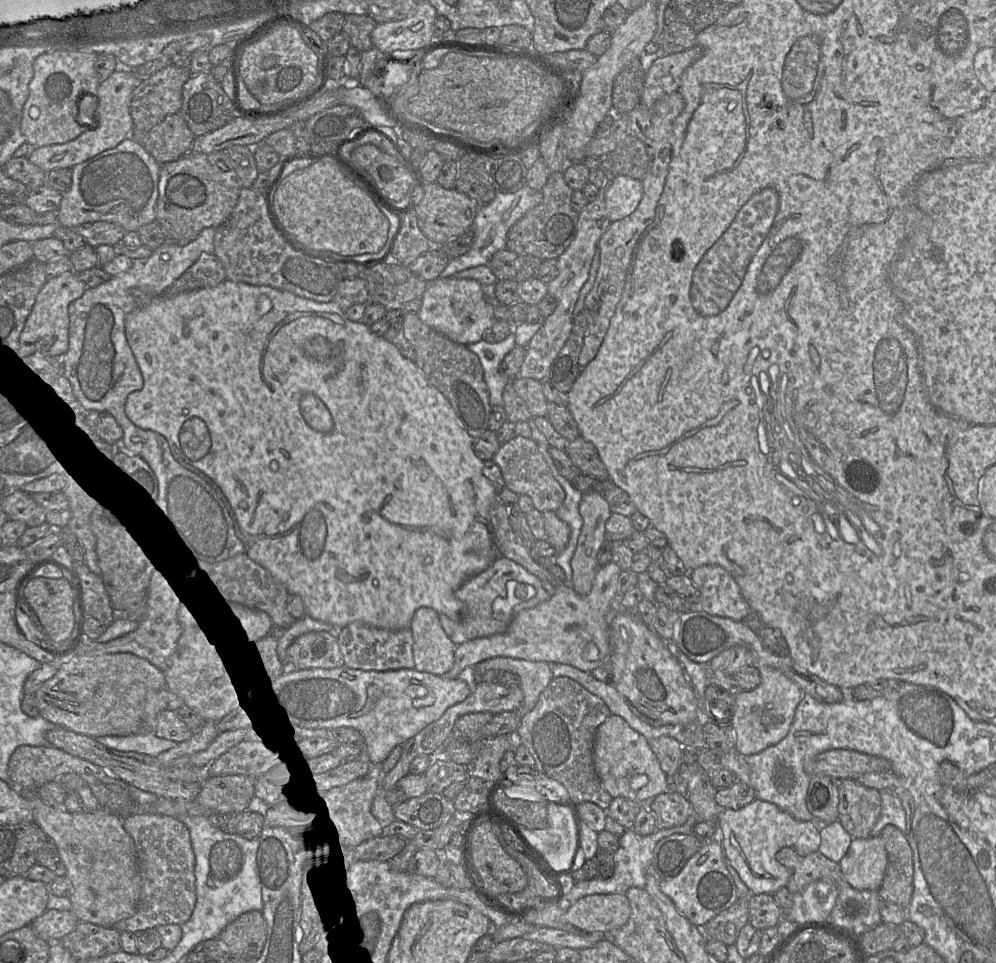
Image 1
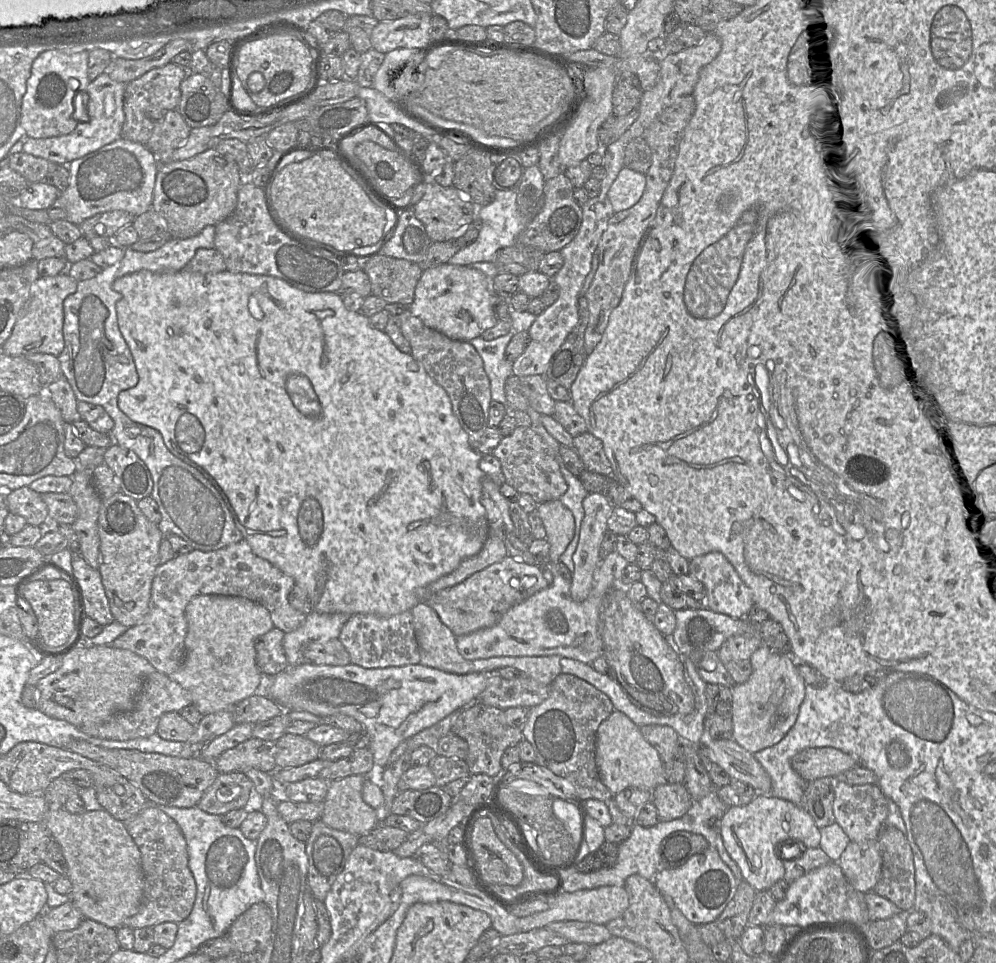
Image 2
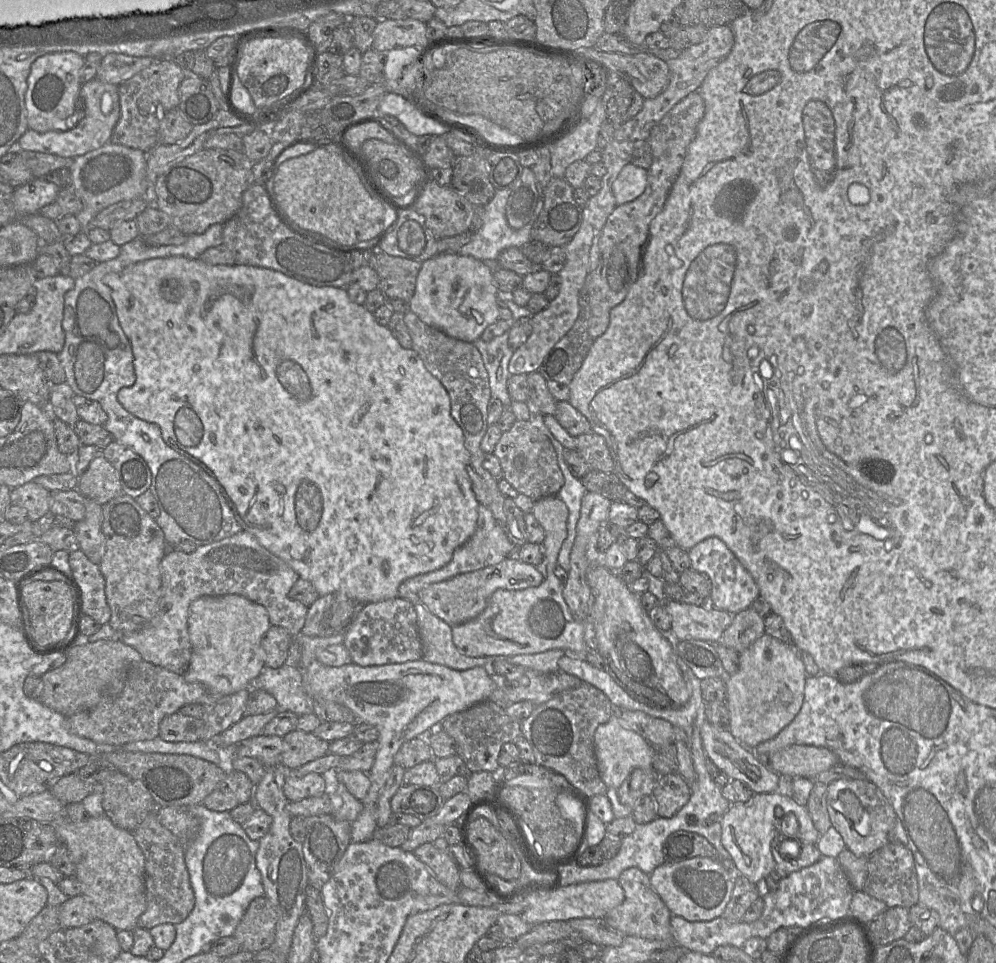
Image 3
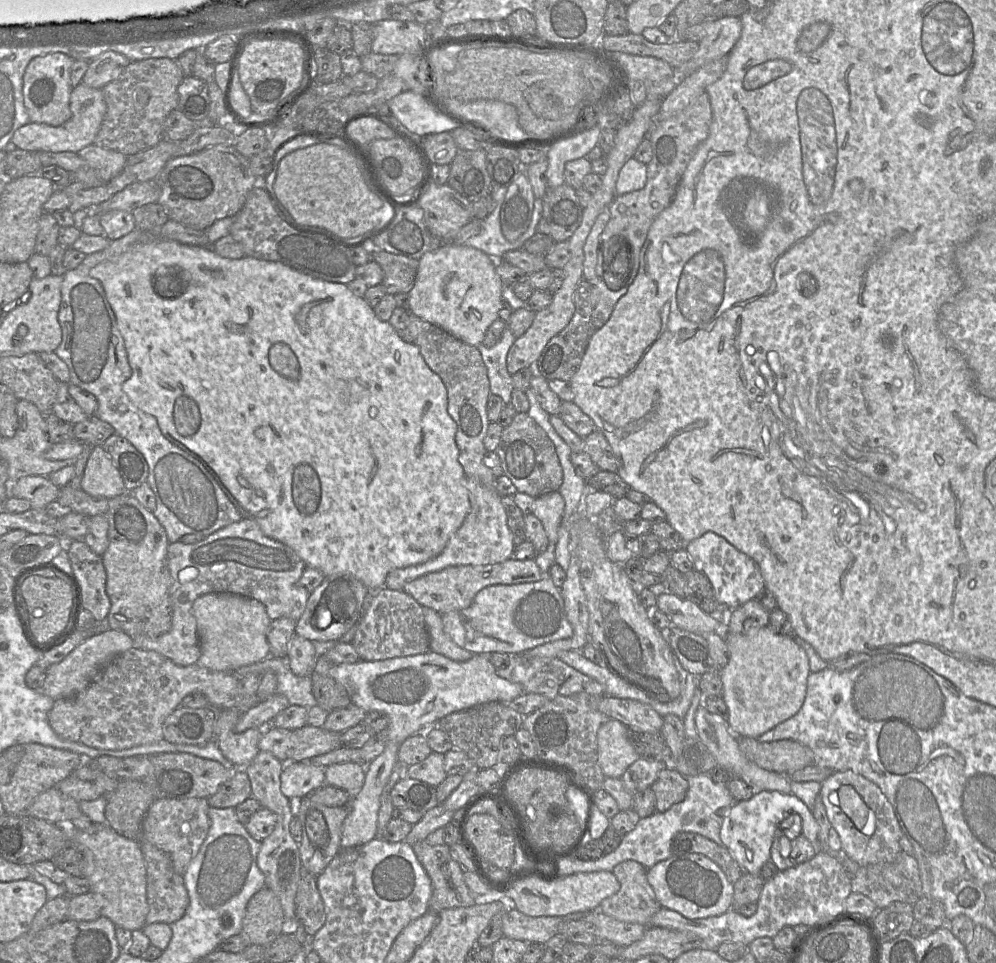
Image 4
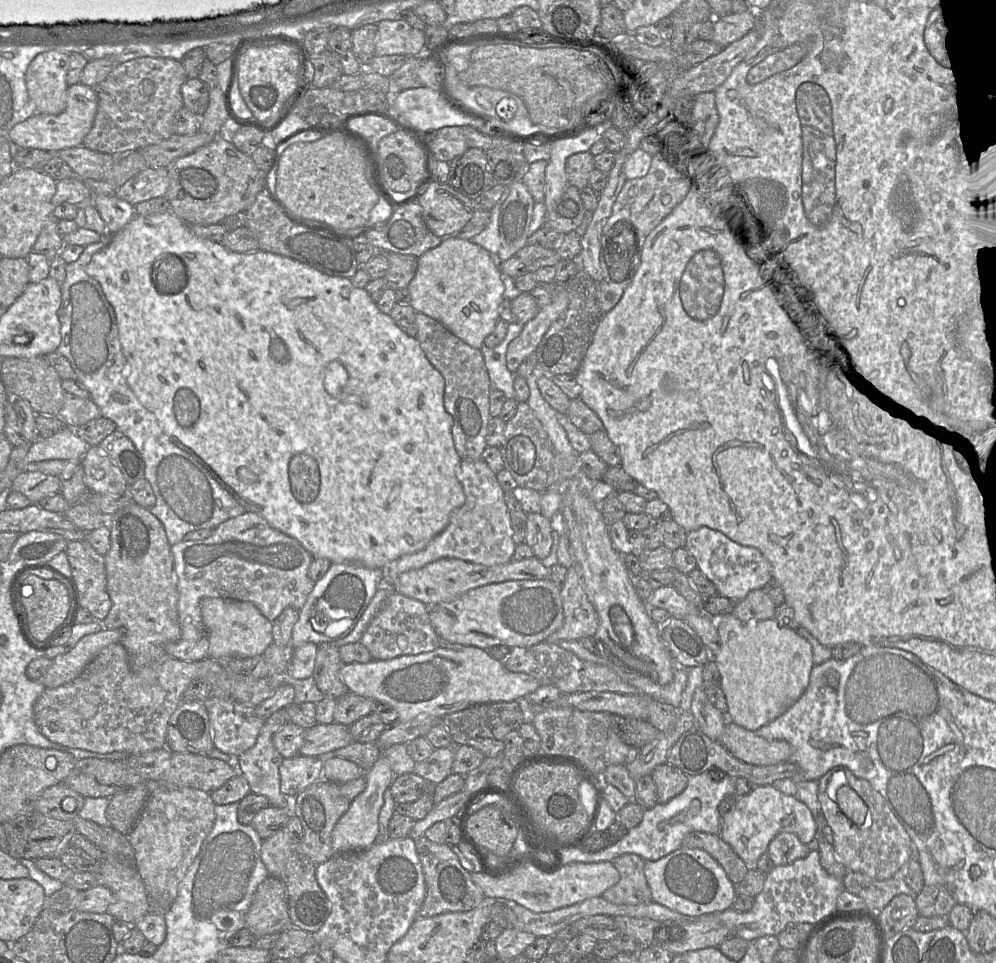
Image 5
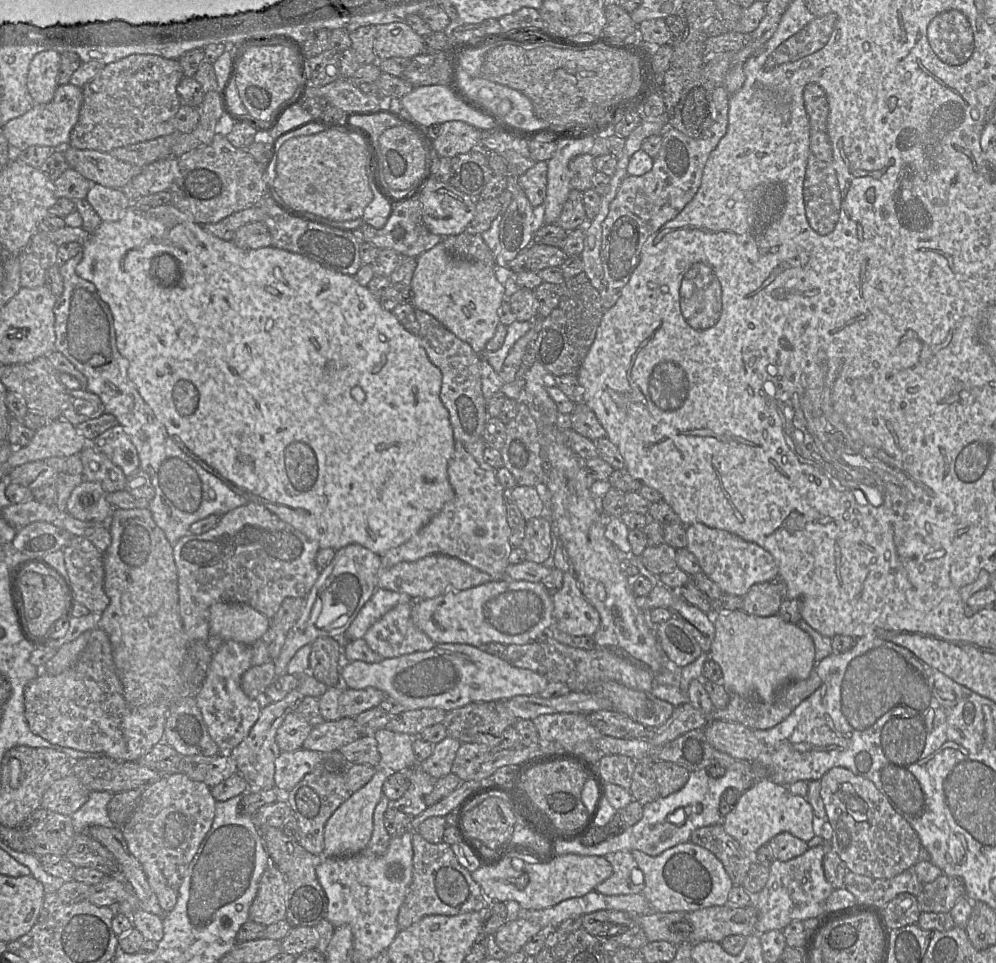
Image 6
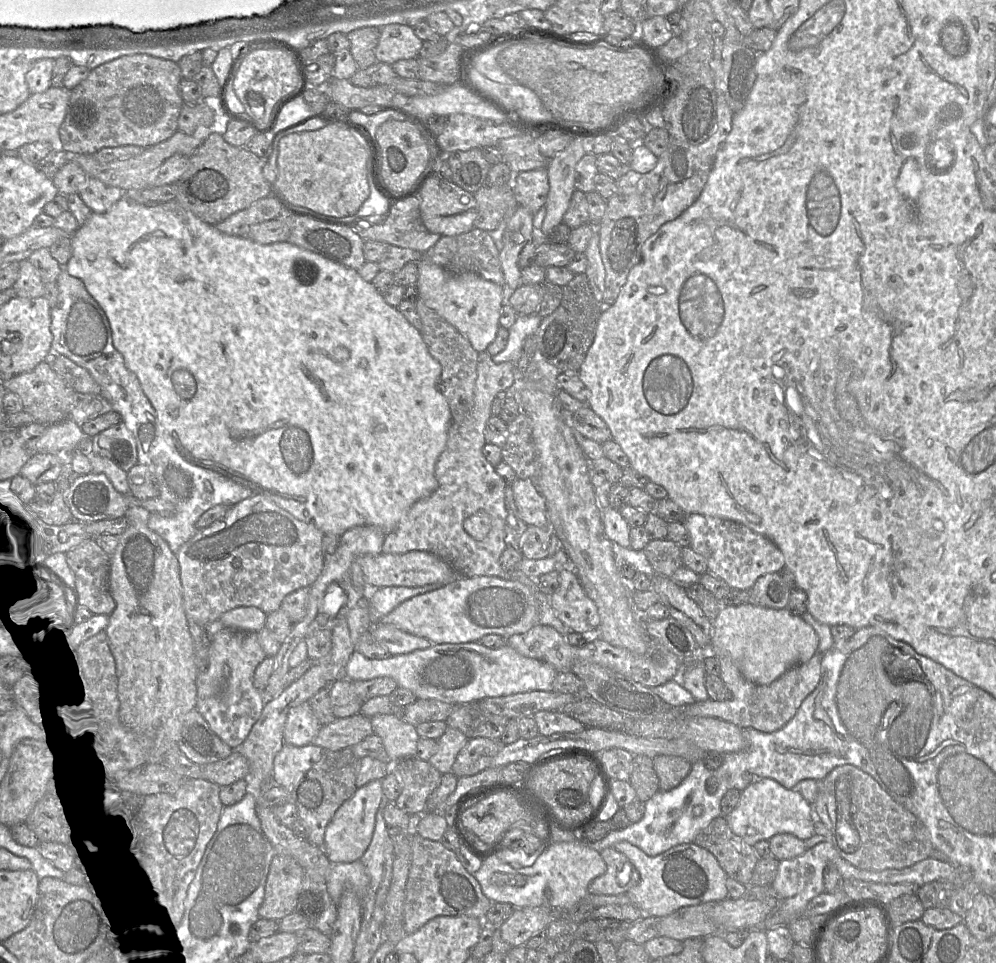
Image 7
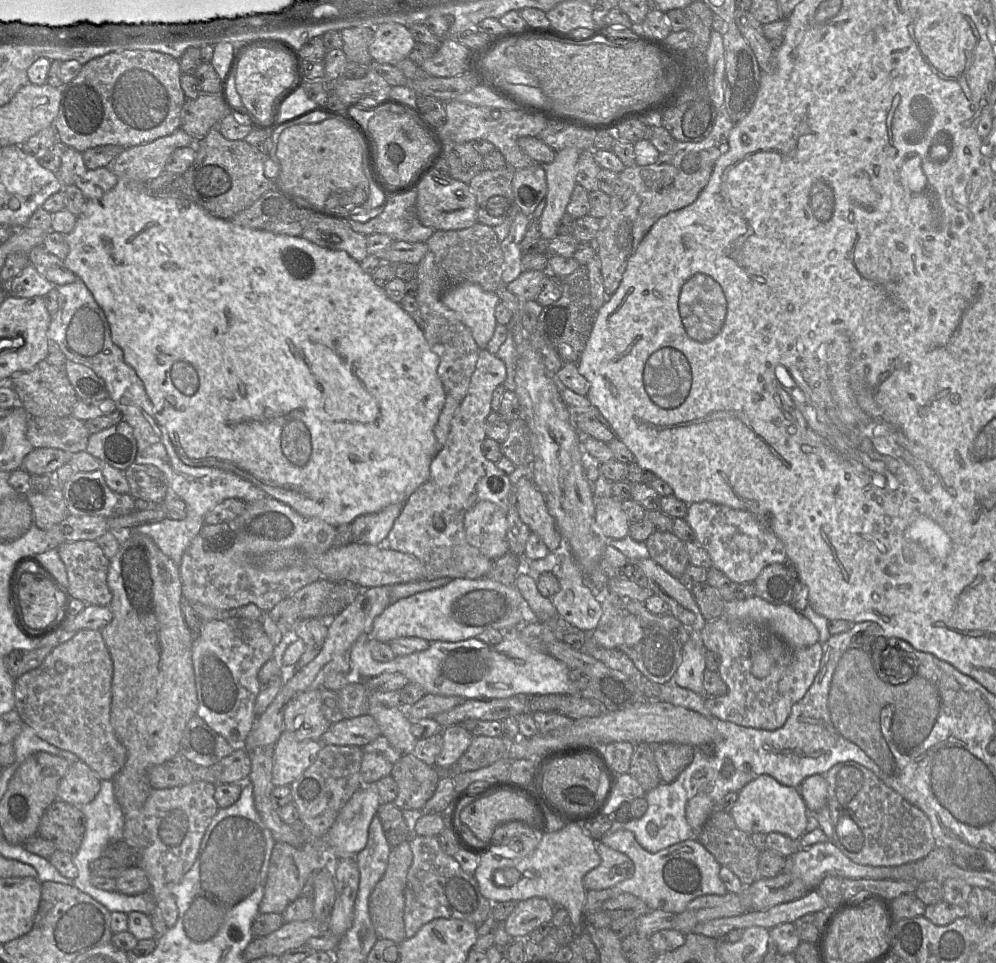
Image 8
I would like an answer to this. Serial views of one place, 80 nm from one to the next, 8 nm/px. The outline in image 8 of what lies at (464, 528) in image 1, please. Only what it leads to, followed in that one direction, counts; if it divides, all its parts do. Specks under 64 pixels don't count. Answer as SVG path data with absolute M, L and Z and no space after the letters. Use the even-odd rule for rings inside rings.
M130 177L118 178L116 185L106 192L102 198L86 200L85 208L77 216L75 226L66 235L66 240L69 245L69 252L63 260L65 266L83 280L95 301L103 309L110 326L113 342L121 347L126 363L134 368L143 381L158 421L167 430L177 455L185 464L217 467L233 472L265 491L270 497L286 503L299 514L319 518L334 527L345 523L350 524L361 515L379 512L391 504L404 503L419 486L429 479L431 462L439 451L434 428L446 398L441 378L437 373L440 359L430 349L423 331L411 316L402 309L399 303L389 299L384 288L378 286L372 275L364 272L360 263L347 252L318 246L301 236L275 234L268 230L243 227L231 220L216 218L181 193L154 194L148 191L147 182L137 182Z

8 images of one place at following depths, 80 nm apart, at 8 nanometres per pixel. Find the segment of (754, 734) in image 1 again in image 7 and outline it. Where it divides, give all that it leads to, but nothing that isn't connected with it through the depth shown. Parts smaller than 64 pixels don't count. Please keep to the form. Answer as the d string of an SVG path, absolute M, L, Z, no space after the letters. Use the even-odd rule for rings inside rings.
M746 603L723 607L712 621L711 649L714 655L729 657L747 680L768 685L795 665L809 661L818 653L819 638L815 630L801 616L792 614L787 608L773 609Z

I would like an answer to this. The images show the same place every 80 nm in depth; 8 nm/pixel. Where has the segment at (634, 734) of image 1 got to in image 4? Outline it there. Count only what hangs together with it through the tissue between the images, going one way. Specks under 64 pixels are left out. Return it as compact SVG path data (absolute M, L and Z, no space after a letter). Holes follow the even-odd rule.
M611 719L597 732L599 765L605 777L621 778L640 755L631 742L630 730L618 720Z

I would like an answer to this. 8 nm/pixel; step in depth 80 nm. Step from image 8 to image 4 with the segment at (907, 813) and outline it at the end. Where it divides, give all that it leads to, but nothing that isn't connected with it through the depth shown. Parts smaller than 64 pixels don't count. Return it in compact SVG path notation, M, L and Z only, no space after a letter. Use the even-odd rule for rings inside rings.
M851 770L836 771L821 783L820 796L825 805L827 817L840 837L843 855L860 866L893 862L897 858L902 851L899 840L904 833L898 823L892 805L874 782ZM843 785L853 786L866 805L874 812L875 830L873 834L869 836L863 834L842 811L838 799L838 791Z

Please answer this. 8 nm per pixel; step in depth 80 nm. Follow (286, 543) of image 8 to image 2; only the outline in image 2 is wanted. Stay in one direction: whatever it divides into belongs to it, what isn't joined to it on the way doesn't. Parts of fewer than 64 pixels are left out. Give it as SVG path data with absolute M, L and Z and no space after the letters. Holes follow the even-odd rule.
M245 539L215 551L195 549L187 554L176 554L156 569L148 612L144 619L128 628L110 645L144 657L157 671L169 675L180 668L185 657L185 609L192 598L206 594L247 598L264 606L270 612L274 627L288 633L297 629L306 618L288 601L294 585L291 576L256 556Z

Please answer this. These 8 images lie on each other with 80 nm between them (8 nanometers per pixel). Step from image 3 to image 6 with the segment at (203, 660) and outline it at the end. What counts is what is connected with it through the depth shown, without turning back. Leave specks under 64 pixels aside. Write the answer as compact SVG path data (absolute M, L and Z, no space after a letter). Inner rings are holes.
M216 602L209 608L210 635L253 645L261 639L271 620L245 603Z

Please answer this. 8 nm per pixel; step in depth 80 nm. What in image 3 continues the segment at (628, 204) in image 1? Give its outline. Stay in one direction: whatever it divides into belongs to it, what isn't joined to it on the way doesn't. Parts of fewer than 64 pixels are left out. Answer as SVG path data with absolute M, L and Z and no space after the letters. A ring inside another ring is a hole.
M631 162L624 166L612 186L617 205L632 202L644 192L647 184L647 171Z

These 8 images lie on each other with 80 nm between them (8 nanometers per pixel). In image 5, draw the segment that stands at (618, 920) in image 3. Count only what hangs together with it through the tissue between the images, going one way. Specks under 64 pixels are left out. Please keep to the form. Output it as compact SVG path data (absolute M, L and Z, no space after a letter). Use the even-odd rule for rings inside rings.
M622 854L612 865L619 873L619 881L603 892L601 897L613 904L637 905L652 902L650 887L644 874L644 860L636 854Z

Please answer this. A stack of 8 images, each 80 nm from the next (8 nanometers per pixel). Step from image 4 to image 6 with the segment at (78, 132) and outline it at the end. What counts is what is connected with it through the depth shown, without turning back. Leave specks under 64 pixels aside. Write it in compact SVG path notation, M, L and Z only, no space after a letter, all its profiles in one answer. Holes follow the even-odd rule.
M71 84L59 85L56 89L54 98L50 103L35 104L34 107L24 115L10 120L2 127L3 135L10 146L20 150L24 150L31 146L46 146L51 147L54 150L69 146L70 135L78 121L82 100L83 92L81 88Z

